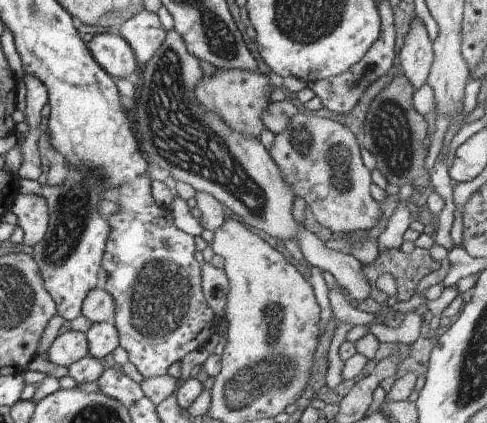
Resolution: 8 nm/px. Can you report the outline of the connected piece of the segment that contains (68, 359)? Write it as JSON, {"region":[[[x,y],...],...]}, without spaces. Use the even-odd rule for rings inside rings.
{"region":[[[72,331],[56,336],[47,350],[49,361],[58,366],[70,366],[87,355],[87,340],[83,332]]]}

